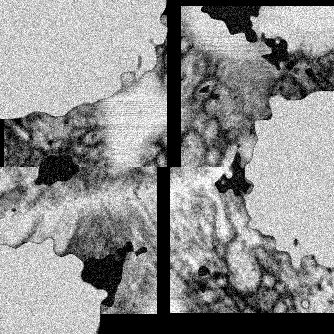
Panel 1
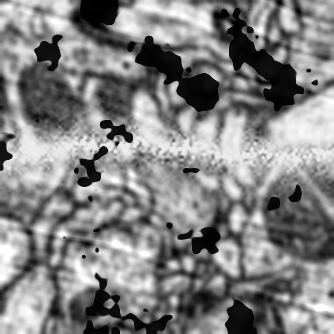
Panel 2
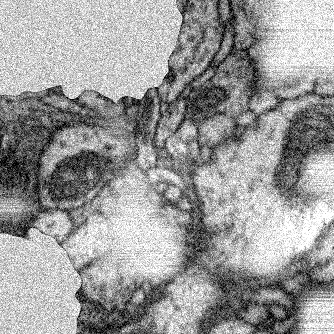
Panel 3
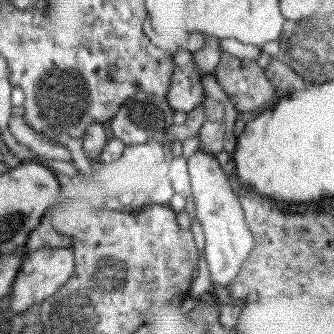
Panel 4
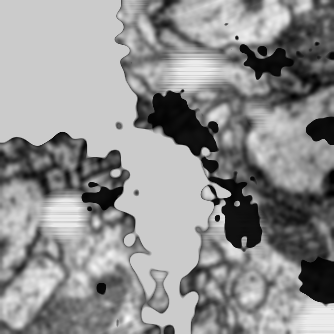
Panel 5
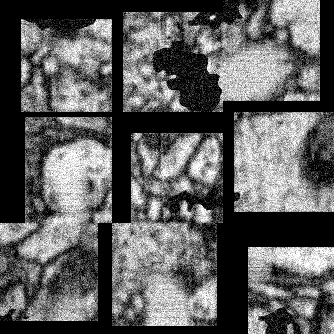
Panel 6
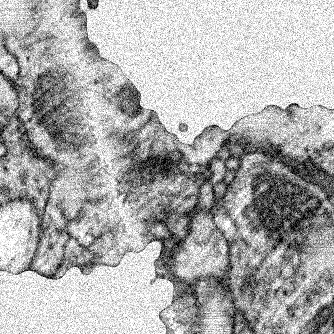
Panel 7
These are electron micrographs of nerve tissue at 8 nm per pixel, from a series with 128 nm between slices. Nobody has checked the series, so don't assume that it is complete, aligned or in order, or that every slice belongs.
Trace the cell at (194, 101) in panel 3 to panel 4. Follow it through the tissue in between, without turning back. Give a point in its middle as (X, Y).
(248, 86)

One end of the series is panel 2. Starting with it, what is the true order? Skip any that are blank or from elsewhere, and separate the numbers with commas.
2, 7, 5, 4, 1, 6, 3

